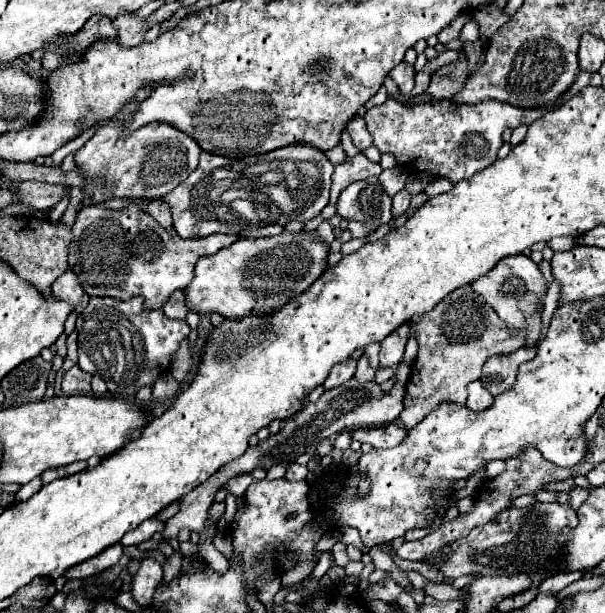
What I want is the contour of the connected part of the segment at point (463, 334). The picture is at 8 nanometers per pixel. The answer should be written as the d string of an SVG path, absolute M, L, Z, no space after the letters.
M468 284L450 292L438 302L438 306L434 306L434 310L430 310L430 314L422 314L422 318L414 316L412 322L416 322L418 358L411 367L413 371L406 384L404 410L400 414L400 422L406 430L412 430L442 402L464 406L466 386L480 378L482 366L490 356L510 354L512 350L526 346L526 334L514 334L508 330L498 314L478 298Z

